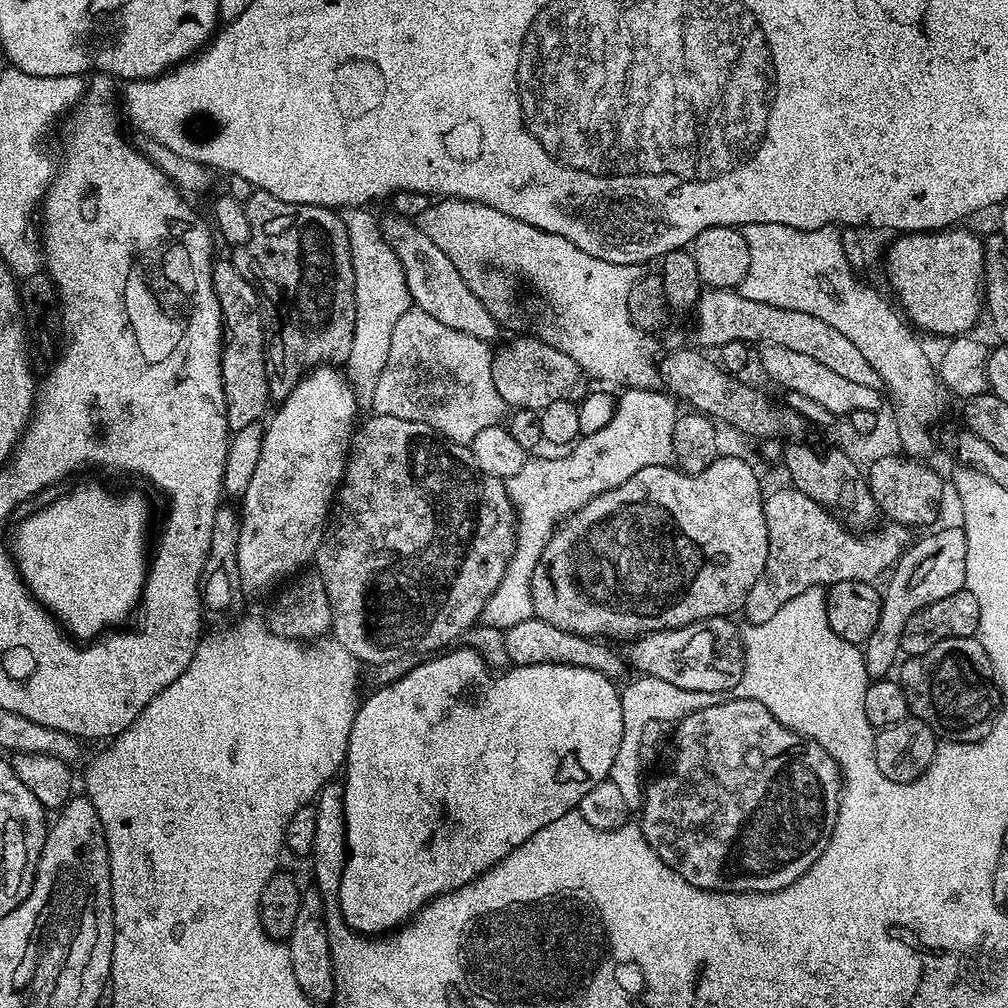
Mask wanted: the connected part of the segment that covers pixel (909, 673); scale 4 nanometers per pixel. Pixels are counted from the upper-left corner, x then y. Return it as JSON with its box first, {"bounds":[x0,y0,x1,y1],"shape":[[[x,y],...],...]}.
{"bounds":[898,636,1002,742],"shape":[[[976,636],[946,638],[946,642],[938,642],[938,646],[930,646],[926,654],[907,657],[899,665],[898,679],[906,694],[909,713],[915,719],[926,722],[926,726],[930,726],[937,737],[944,740],[978,742],[992,729],[1002,708],[1000,688],[996,685],[998,673],[992,668],[990,658]]]}

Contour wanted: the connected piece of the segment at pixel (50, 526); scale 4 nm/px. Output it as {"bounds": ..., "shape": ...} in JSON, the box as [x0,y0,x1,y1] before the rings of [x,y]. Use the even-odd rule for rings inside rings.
{"bounds":[10,484,150,642],"shape":[[[80,484],[77,488],[69,490],[65,496],[49,502],[45,508],[32,512],[16,528],[16,533],[10,539],[10,555],[16,565],[24,584],[31,592],[34,599],[39,600],[57,621],[62,625],[69,637],[80,642],[88,642],[101,635],[105,630],[115,629],[128,615],[137,611],[140,598],[144,594],[144,579],[148,577],[148,565],[150,563],[150,536],[148,540],[148,500],[140,492],[124,492],[119,496],[100,484]]]}

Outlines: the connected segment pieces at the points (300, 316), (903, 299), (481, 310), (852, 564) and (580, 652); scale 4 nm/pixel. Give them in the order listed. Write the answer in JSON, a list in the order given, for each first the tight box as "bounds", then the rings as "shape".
[{"bounds":[238,190,356,402],"shape":[[[256,190],[244,202],[244,209],[246,218],[250,218],[250,238],[242,245],[244,253],[238,259],[238,267],[260,293],[262,319],[266,325],[264,357],[268,395],[279,402],[292,393],[305,372],[321,366],[340,366],[347,361],[356,309],[350,242],[343,219],[331,208],[282,202],[282,198],[274,198],[274,194]]]},{"bounds":[884,226,984,338],"shape":[[[953,226],[938,232],[900,234],[891,244],[887,245],[888,257],[884,260],[884,268],[888,271],[888,284],[896,291],[896,296],[900,299],[899,307],[903,315],[921,333],[933,332],[936,336],[944,336],[943,338],[955,338],[971,333],[972,327],[982,320],[984,240],[976,237],[970,229],[964,227],[968,226]]]},{"bounds":[378,214,497,342],"shape":[[[388,214],[385,220],[379,221],[378,232],[386,238],[402,266],[402,274],[406,278],[406,286],[415,307],[430,314],[432,318],[438,318],[438,322],[443,322],[454,330],[462,330],[462,334],[492,342],[496,336],[497,317],[484,301],[472,293],[454,262],[450,262],[450,258],[442,254],[442,250],[438,250],[438,246],[434,246],[430,238],[426,238],[422,229],[407,216]]]},{"bounds":[742,486,910,624],"shape":[[[791,486],[780,488],[777,492],[769,491],[764,498],[764,513],[768,531],[768,557],[762,574],[758,574],[758,582],[754,582],[750,594],[746,594],[742,616],[745,616],[743,619],[749,624],[769,621],[776,610],[781,610],[786,602],[790,602],[790,598],[798,598],[798,594],[811,588],[847,581],[864,583],[879,581],[880,575],[883,577],[885,573],[895,568],[896,563],[900,560],[900,555],[910,546],[909,525],[888,522],[885,523],[885,528],[873,527],[863,534],[857,534],[851,527],[845,526],[843,523],[840,525],[835,520],[837,517],[829,509]]]},{"bounds":[503,619,626,678],"shape":[[[530,619],[518,622],[516,626],[503,629],[509,665],[518,664],[569,664],[582,666],[586,670],[598,670],[598,674],[609,678],[617,678],[626,669],[626,660],[612,648],[606,648],[599,639],[590,636],[579,636],[566,630],[558,630],[558,626],[550,626],[545,620]]]}]

